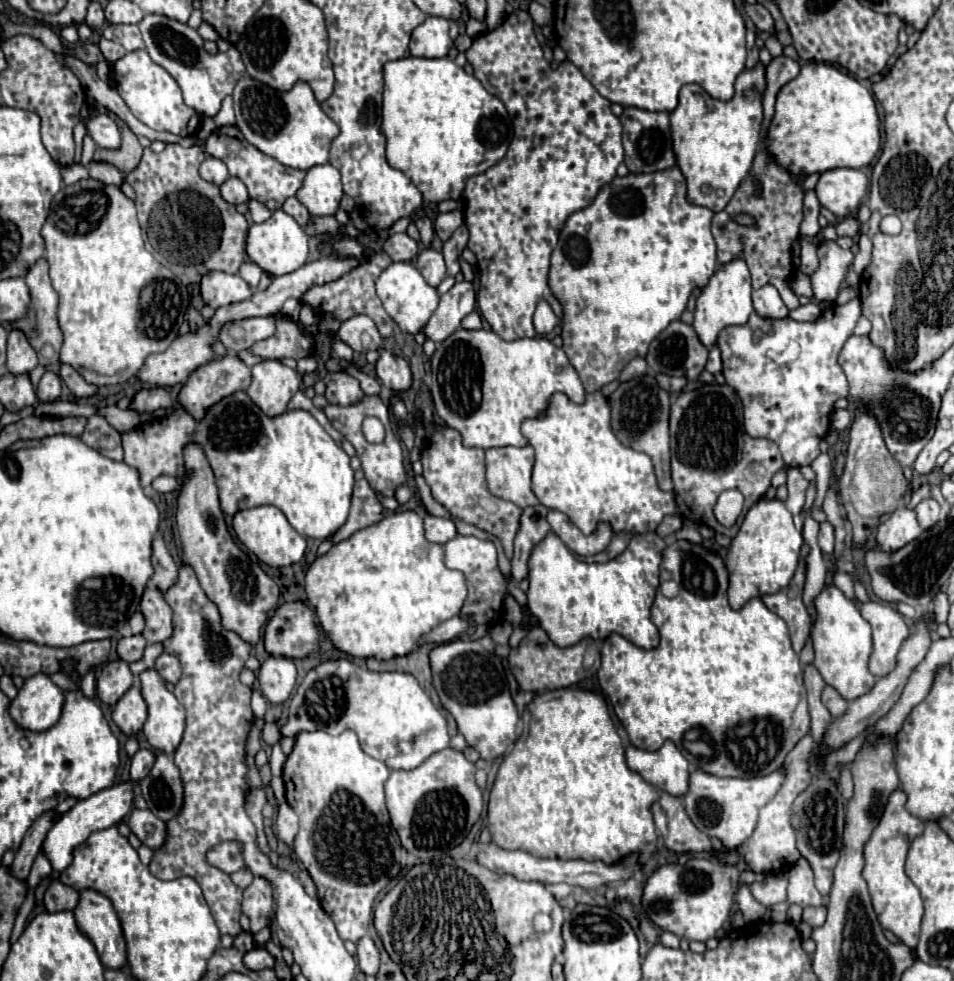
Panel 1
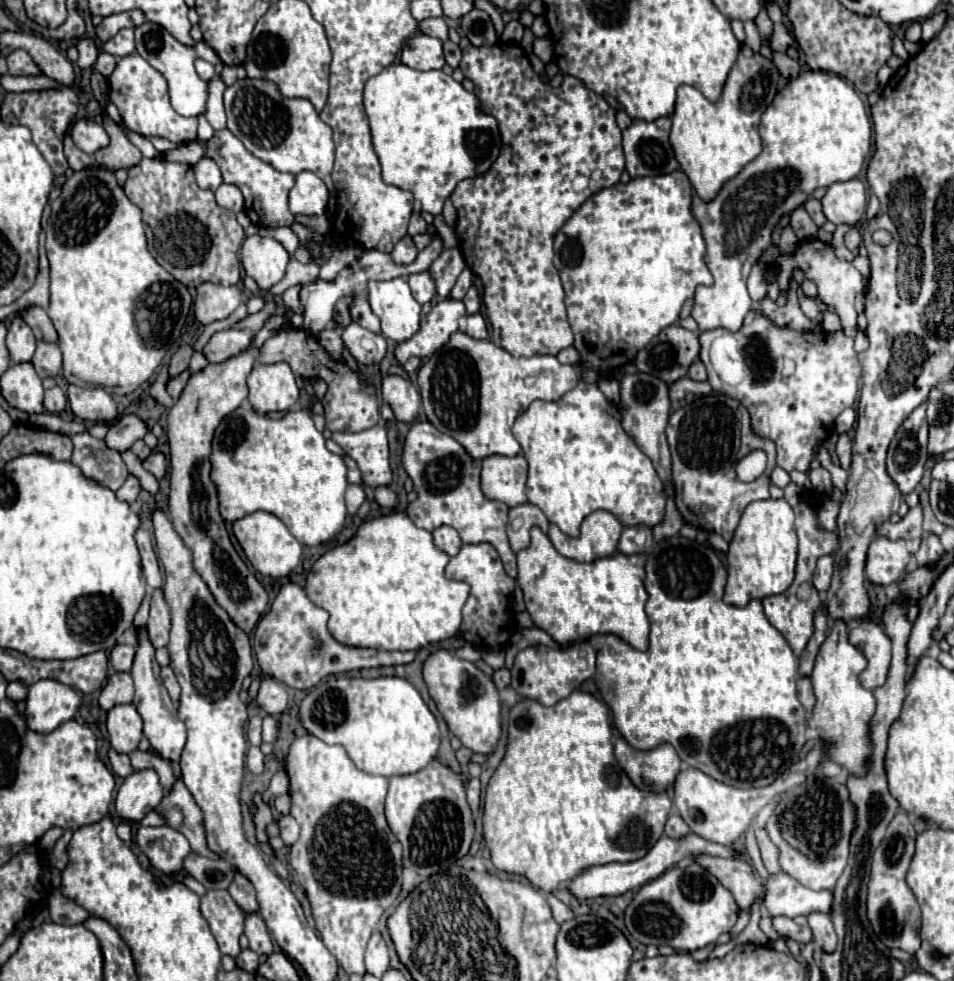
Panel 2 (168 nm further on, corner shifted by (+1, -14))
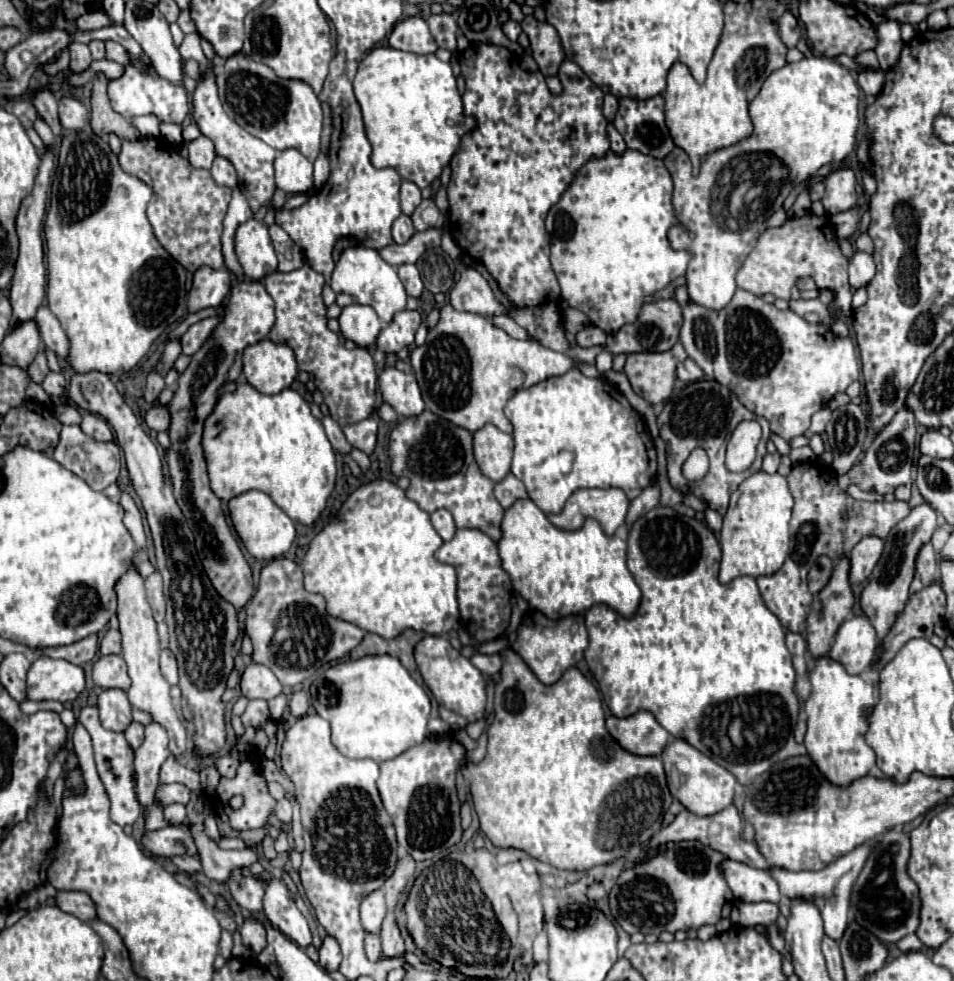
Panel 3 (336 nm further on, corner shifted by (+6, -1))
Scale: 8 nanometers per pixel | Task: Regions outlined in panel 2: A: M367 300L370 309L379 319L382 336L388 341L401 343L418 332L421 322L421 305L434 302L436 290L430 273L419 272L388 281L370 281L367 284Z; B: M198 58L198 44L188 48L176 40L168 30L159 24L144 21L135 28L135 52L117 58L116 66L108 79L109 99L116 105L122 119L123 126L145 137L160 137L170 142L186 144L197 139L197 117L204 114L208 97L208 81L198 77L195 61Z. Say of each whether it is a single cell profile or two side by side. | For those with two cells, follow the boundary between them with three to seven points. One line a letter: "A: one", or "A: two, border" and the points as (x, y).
A: two, border (407, 277), (407, 284), (411, 294), (420, 305)
B: two, border (135, 51), (163, 76), (167, 85), (169, 103), (182, 115), (196, 117)

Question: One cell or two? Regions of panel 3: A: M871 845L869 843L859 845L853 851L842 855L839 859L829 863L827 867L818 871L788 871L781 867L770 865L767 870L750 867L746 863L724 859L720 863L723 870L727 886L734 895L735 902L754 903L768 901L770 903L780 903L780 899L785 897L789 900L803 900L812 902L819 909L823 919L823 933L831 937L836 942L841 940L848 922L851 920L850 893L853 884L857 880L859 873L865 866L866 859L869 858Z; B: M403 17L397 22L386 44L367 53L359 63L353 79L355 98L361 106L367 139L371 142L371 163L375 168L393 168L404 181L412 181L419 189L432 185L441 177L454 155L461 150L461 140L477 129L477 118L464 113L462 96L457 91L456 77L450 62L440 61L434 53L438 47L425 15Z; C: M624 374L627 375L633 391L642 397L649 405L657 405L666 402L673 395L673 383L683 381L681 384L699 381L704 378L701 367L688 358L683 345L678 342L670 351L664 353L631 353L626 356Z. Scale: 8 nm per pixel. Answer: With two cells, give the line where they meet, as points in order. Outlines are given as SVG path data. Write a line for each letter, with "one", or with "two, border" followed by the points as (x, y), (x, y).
A: two, border (767, 870), (768, 874), (777, 883), (779, 892), (783, 896)
B: two, border (386, 44), (406, 52), (433, 54)
C: two, border (688, 358), (679, 362), (675, 367), (675, 379), (677, 381)

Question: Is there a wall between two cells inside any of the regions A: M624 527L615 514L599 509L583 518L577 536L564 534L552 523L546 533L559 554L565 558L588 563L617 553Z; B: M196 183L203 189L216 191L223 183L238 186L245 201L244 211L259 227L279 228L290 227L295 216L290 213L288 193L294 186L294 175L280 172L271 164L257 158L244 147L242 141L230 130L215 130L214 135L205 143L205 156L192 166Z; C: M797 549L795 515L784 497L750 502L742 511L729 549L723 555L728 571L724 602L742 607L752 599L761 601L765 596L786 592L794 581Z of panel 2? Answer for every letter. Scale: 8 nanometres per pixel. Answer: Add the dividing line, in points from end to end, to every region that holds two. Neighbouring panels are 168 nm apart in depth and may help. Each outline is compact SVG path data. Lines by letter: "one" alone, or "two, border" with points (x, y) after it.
A: one
B: two, border (205, 155), (217, 165), (223, 182)
C: one

